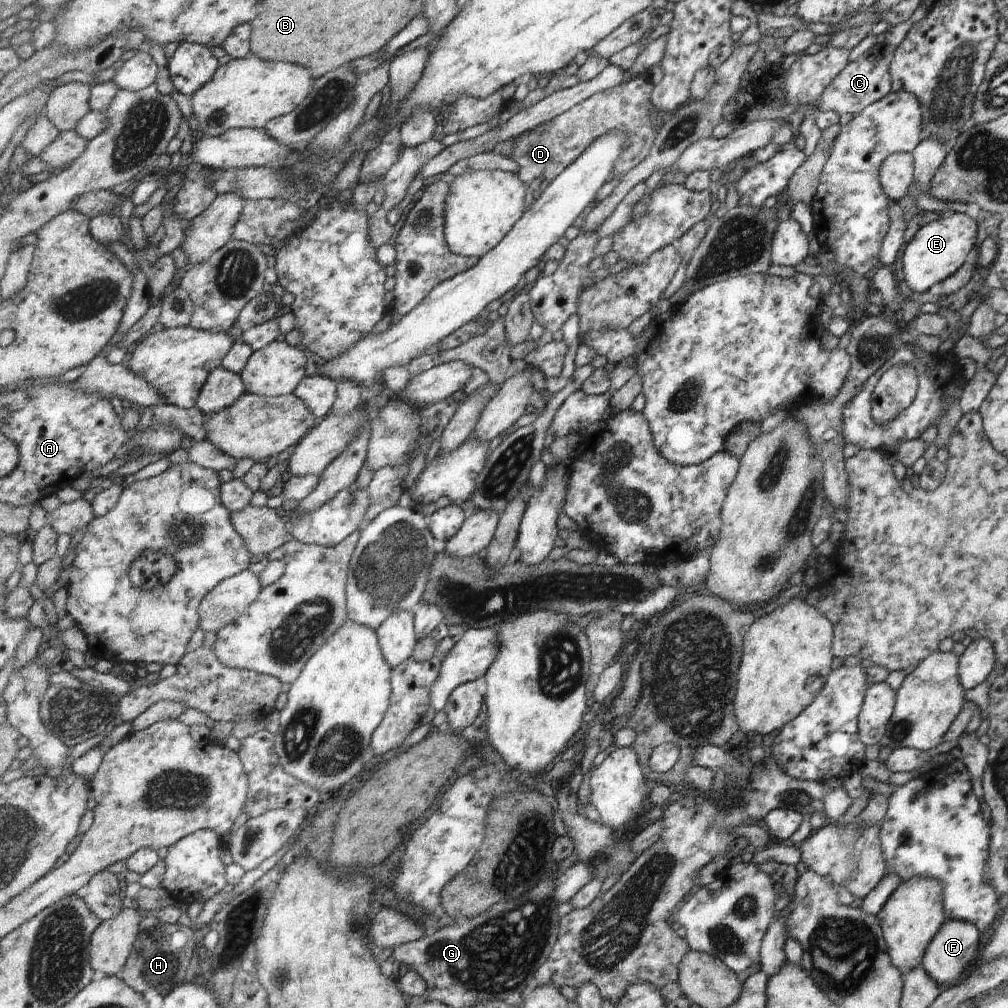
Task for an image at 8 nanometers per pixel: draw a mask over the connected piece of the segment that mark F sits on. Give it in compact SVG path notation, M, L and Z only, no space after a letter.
M947 920L941 923L933 938L925 946L921 955L920 966L924 973L935 981L941 989L954 985L959 974L965 974L971 967L971 962L977 956L977 942L983 935L971 924L962 920Z

